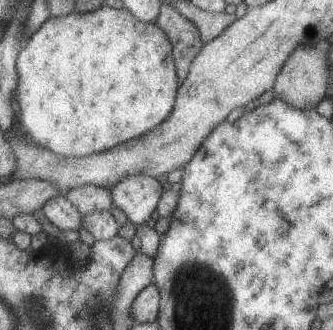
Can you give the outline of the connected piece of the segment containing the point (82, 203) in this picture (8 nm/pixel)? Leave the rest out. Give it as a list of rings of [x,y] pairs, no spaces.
[[[87,185],[68,192],[66,197],[80,210],[83,215],[97,211],[110,211],[115,207],[114,192],[110,189]]]

